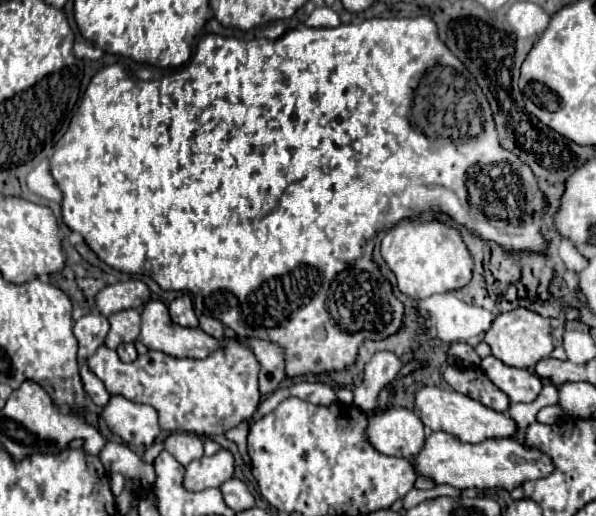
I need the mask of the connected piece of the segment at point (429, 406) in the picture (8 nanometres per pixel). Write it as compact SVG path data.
M435 385L417 389L413 409L425 427L429 427L431 431L439 431L439 429L447 431L447 433L459 437L463 443L479 443L489 437L511 437L517 427L515 421L507 413L497 413L497 411L481 405L479 401L469 399L467 395L461 395L451 389L447 391L447 389L435 387Z

